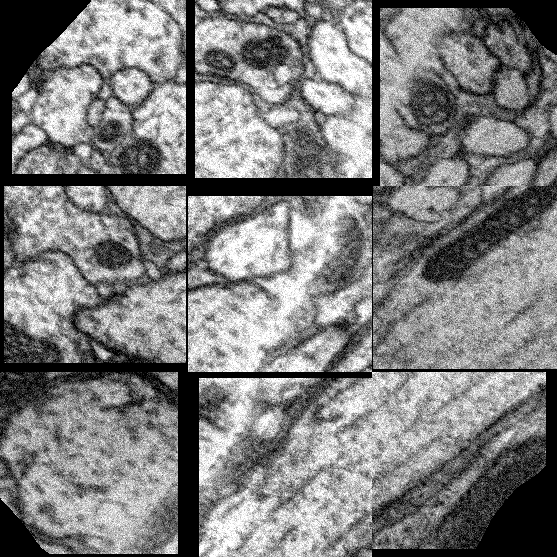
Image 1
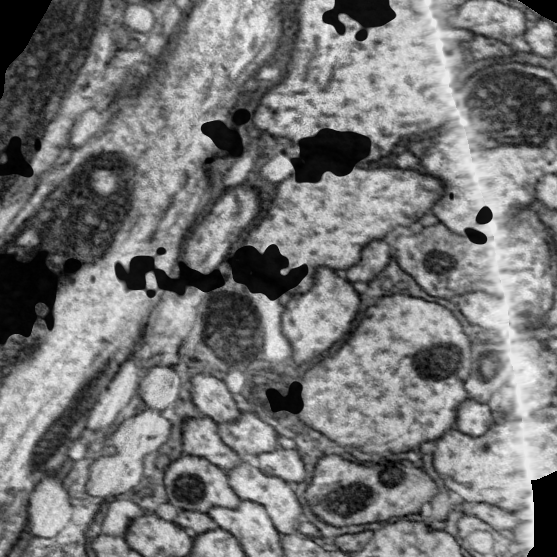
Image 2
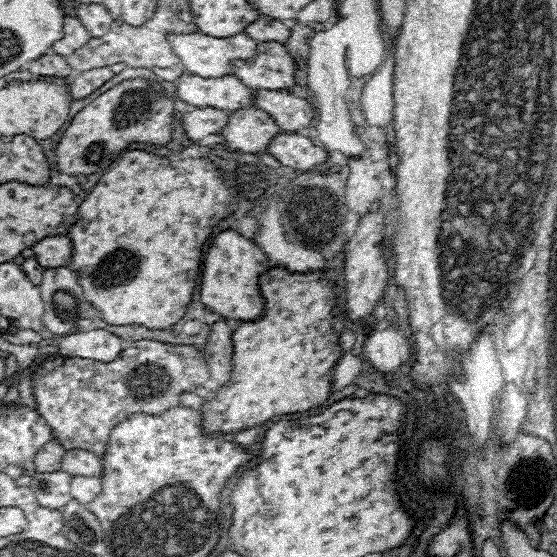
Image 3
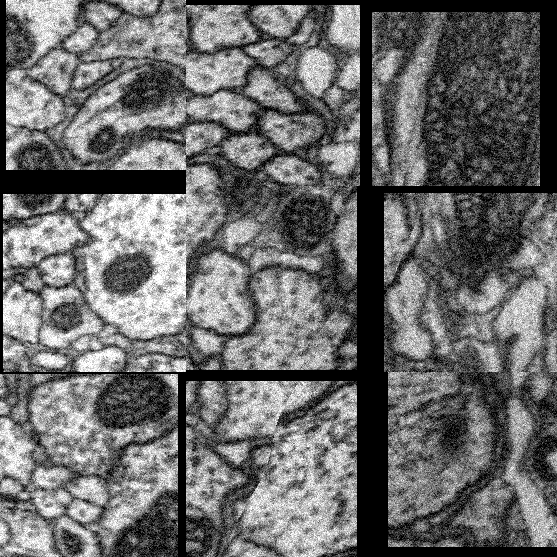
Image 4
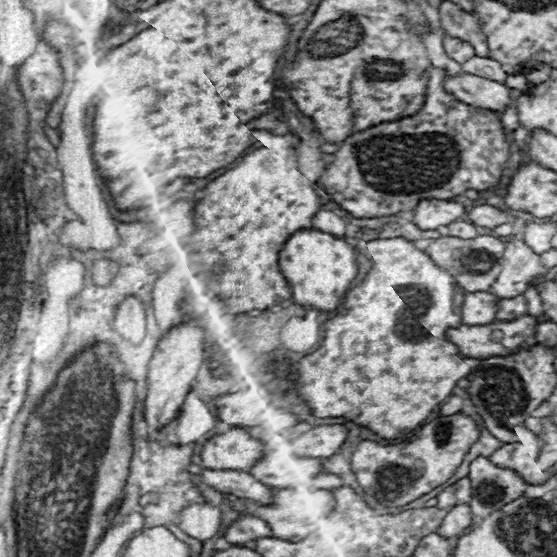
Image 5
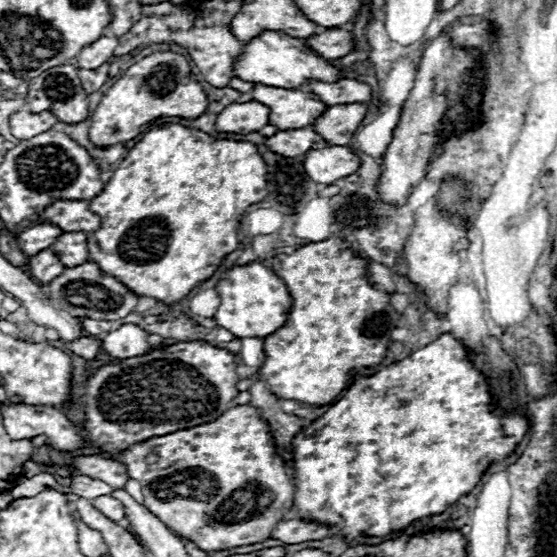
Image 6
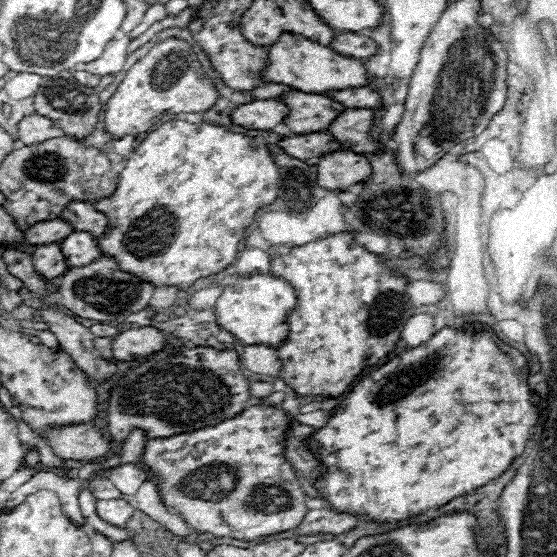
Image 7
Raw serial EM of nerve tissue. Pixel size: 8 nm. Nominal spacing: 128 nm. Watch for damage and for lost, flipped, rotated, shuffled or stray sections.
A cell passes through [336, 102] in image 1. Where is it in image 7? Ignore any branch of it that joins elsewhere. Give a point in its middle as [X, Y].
[263, 115]

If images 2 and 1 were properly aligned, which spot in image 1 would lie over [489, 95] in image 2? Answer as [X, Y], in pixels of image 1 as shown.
[13, 393]

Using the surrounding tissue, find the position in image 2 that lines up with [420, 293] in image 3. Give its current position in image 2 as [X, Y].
[162, 205]

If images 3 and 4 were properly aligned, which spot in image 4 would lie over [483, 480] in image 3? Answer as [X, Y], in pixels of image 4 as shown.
[504, 458]

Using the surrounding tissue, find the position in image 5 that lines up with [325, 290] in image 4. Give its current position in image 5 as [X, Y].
[215, 274]

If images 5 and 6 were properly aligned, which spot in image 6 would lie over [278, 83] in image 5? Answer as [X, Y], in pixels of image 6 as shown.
[281, 460]

